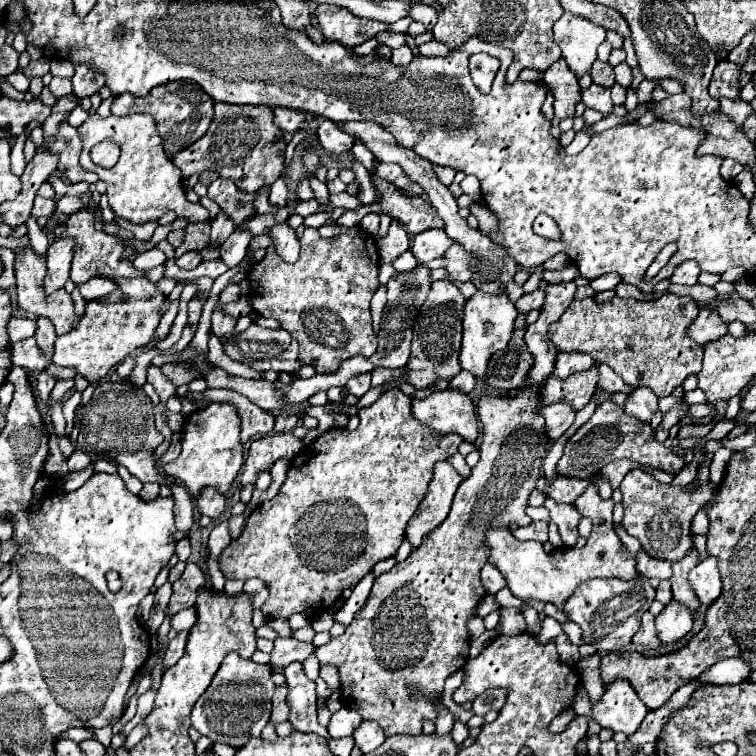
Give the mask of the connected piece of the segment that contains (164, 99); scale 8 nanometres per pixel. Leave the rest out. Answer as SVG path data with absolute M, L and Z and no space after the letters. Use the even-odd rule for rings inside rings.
M179 80L179 82L173 82L173 84L157 86L157 88L153 88L153 92L149 92L149 96L143 96L143 98L135 98L131 94L121 94L113 100L111 114L129 116L129 114L137 114L137 112L153 116L155 124L159 126L157 132L163 138L165 154L167 154L169 160L173 160L173 156L177 152L181 152L189 144L197 142L207 132L207 128L211 124L211 118L213 118L213 100L211 100L211 96L201 92L199 84L193 84L191 80L183 80L183 82ZM169 128L193 128L193 130L187 130L185 134L177 136L175 138L175 140L179 140L177 144L169 144Z

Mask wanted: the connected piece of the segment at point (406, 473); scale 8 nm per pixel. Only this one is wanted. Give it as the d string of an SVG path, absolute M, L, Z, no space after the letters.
M401 390L383 392L377 402L359 410L359 418L361 424L355 432L331 428L313 446L307 446L291 462L279 494L251 512L243 534L219 556L219 568L225 578L259 578L265 582L269 598L261 612L267 618L289 618L299 612L315 620L333 608L345 588L355 588L377 562L393 558L405 540L409 518L425 498L435 462L453 456L463 442L457 434L441 434L421 426L411 414L411 396L405 396Z

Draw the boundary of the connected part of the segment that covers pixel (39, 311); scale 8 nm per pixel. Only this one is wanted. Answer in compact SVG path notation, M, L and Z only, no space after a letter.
M31 244L13 250L15 252L15 278L17 278L17 304L21 310L33 314L33 316L43 316L49 318L55 326L55 332L61 336L71 330L73 318L75 318L75 304L71 294L67 294L63 288L53 292L51 296L45 294L43 290L43 278L45 278L45 256L39 256Z

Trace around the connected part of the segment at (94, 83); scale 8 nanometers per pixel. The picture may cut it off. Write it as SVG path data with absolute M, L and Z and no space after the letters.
M75 64L75 68L77 68L77 72L75 72L75 76L71 78L71 82L73 82L73 94L75 96L93 96L95 92L99 92L99 88L101 86L105 86L105 78L103 78L103 74L99 74L99 72L95 72L95 70L89 70L87 66L83 66L83 64Z

